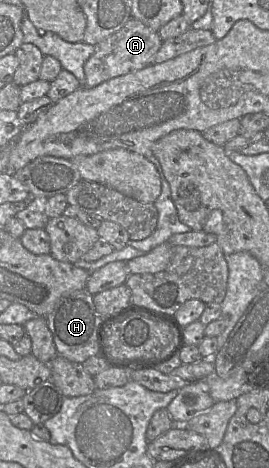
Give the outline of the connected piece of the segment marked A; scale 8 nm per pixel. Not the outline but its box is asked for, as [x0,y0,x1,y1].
[82,17,162,88]

